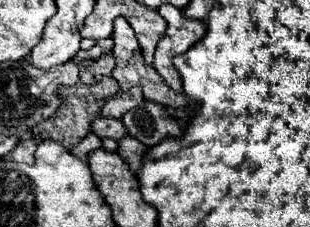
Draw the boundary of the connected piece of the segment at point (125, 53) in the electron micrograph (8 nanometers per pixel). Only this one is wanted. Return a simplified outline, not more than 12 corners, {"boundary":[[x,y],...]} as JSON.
{"boundary":[[123,16],[111,38],[111,76],[123,90],[141,86],[147,100],[179,106],[155,68],[149,68]]}

